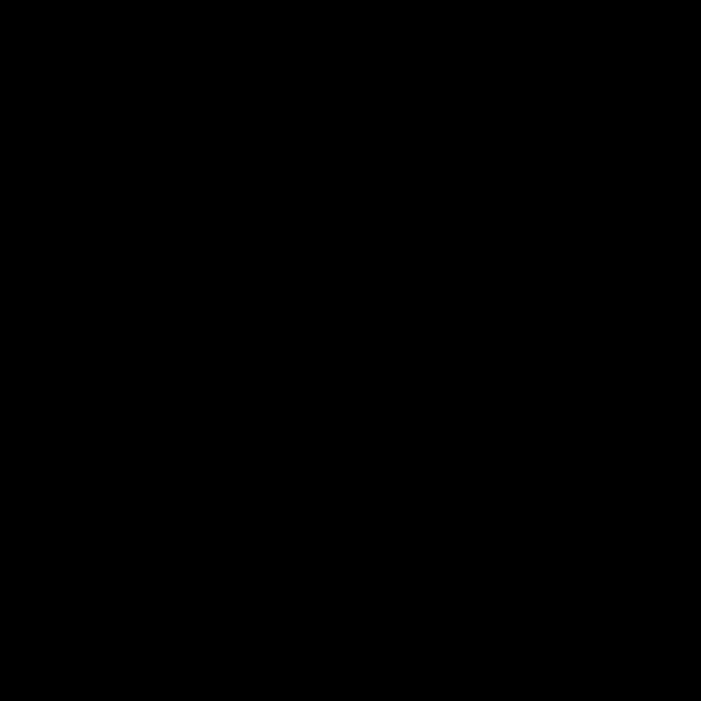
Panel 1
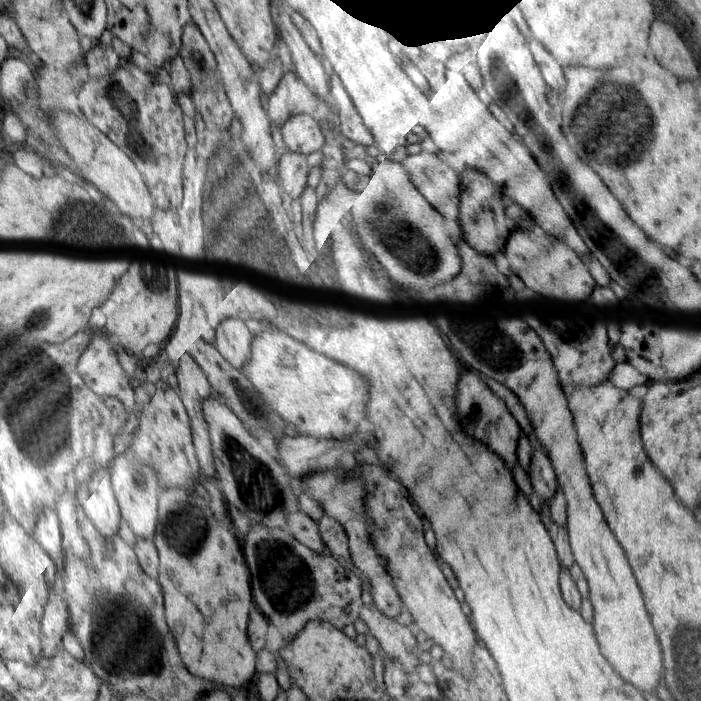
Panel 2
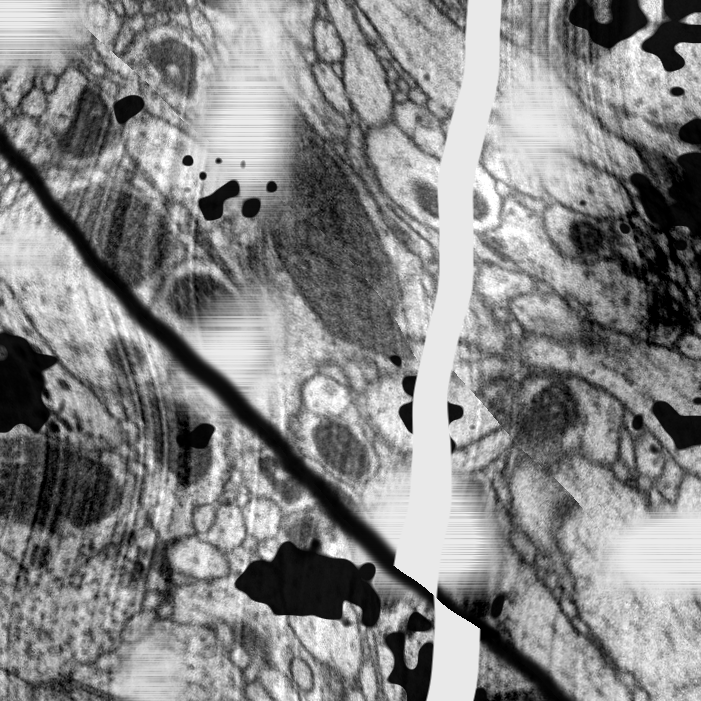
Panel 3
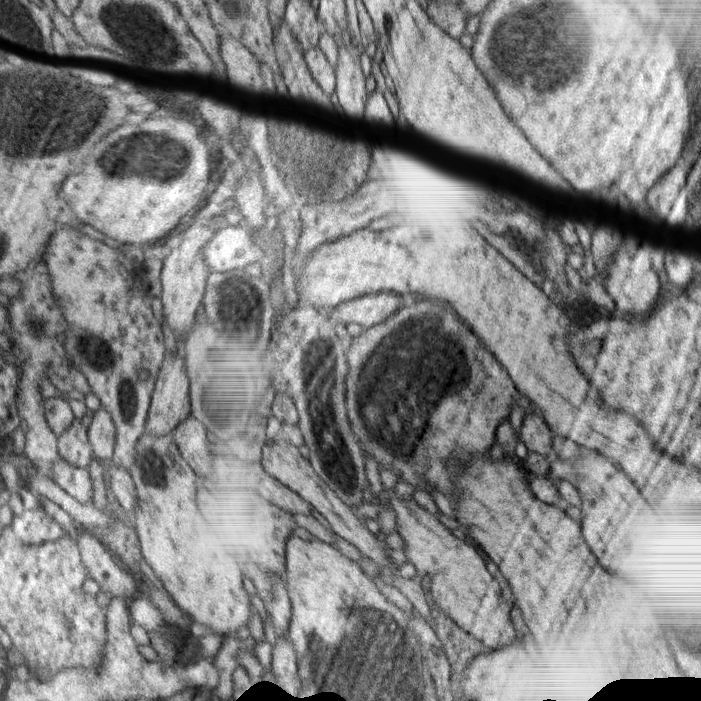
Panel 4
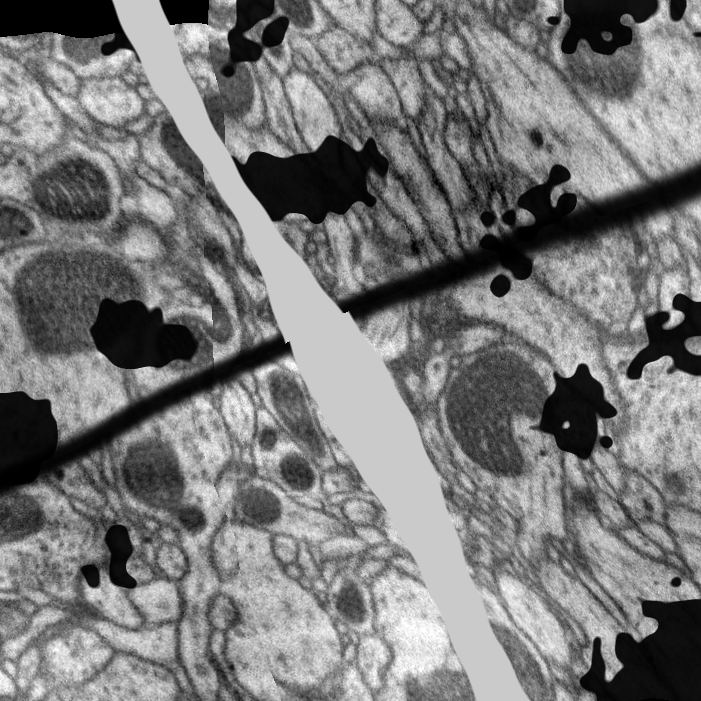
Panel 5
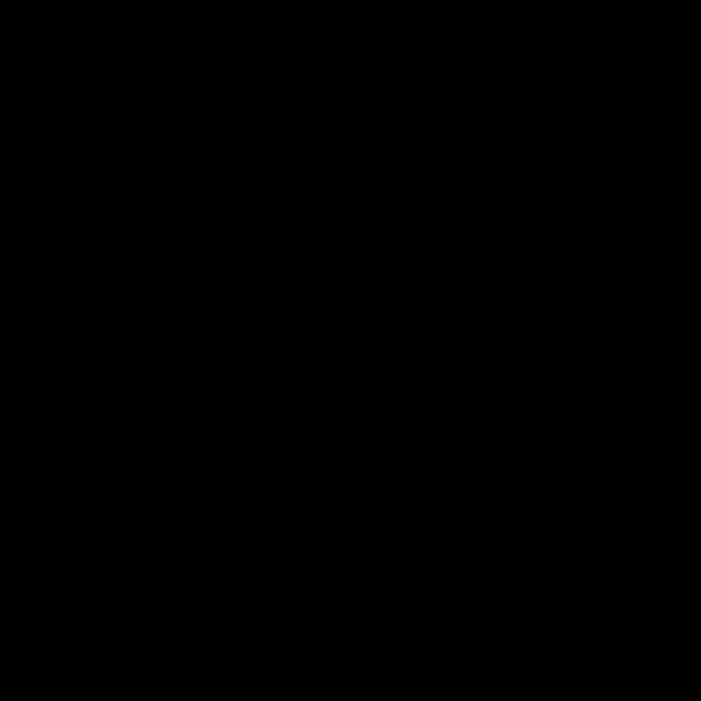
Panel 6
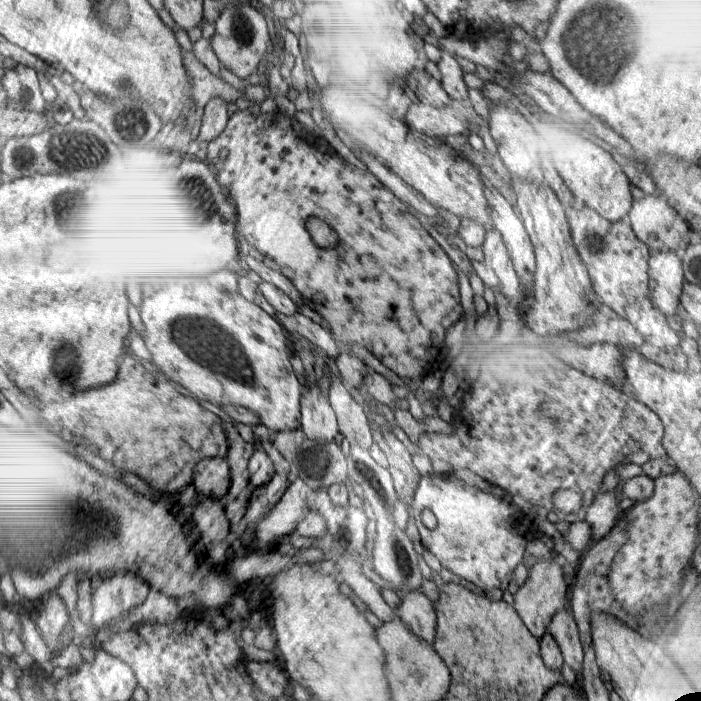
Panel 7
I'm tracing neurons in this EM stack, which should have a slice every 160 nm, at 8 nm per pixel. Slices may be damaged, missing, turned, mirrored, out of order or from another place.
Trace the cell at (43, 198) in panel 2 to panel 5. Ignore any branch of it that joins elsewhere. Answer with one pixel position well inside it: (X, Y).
(49, 334)

